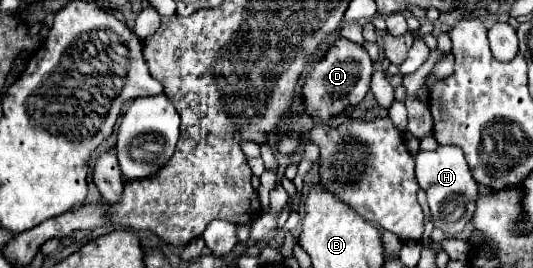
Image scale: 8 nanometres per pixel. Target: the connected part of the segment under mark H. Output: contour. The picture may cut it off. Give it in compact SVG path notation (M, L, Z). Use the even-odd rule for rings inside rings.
M438 147L436 151L420 151L416 155L416 179L418 185L426 191L428 195L428 205L434 215L434 225L442 229L446 235L458 235L466 223L472 219L476 199L478 199L478 183L474 181L470 167L464 159L464 153L458 147ZM456 199L458 207L464 209L462 217L444 217L444 203Z

